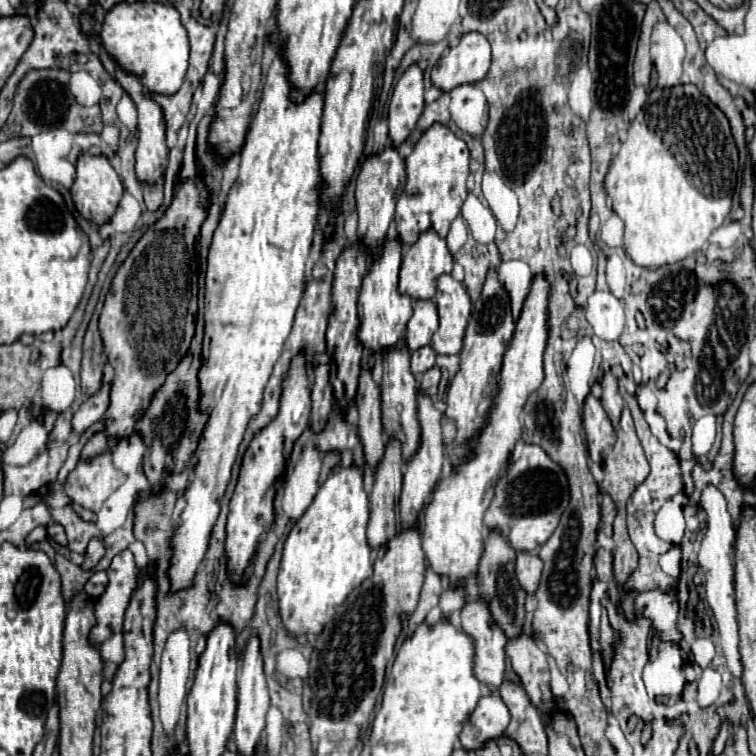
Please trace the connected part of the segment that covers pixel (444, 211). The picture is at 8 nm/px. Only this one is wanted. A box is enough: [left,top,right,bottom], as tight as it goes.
[395,123,469,245]

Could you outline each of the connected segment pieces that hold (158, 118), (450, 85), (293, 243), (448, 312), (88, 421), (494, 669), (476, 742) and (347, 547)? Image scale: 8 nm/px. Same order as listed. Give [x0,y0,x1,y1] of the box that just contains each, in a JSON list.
[[117,67,167,185],[431,33,491,91],[167,55,323,593],[431,275,471,355],[73,385,109,435],[461,597,507,691],[459,693,509,751],[277,465,371,635]]

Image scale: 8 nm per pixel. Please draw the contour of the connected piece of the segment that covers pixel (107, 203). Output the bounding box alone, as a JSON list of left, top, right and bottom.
[71,153,123,225]

